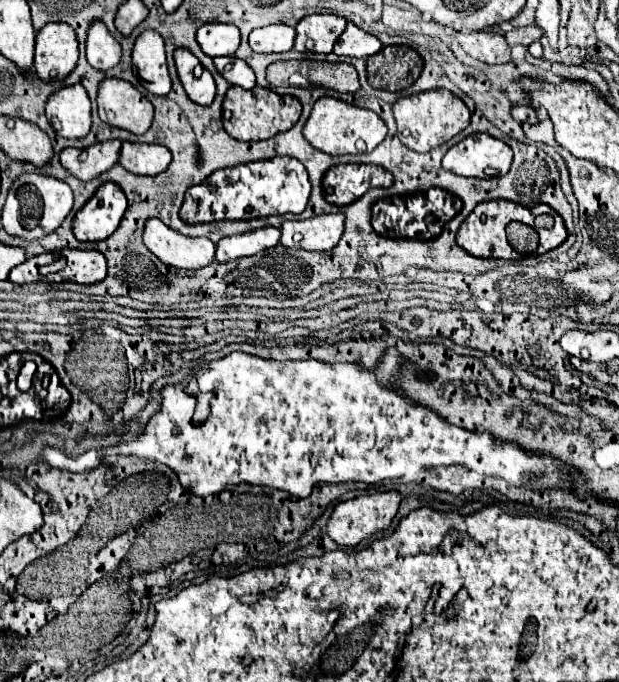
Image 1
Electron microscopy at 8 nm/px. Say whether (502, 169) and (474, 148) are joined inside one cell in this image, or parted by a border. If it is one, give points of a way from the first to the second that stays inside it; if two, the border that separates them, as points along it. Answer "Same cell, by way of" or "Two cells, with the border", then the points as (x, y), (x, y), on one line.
Same cell, by way of (488, 160)

